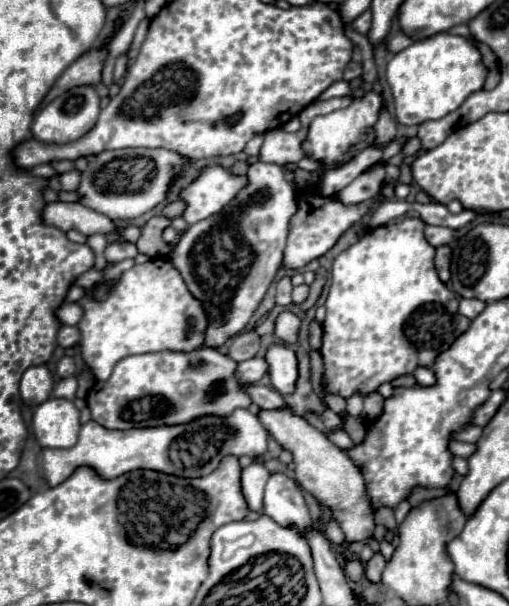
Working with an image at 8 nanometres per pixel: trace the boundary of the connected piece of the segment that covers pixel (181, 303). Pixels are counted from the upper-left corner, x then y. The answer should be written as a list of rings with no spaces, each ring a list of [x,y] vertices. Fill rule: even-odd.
[[[152,259],[144,265],[134,265],[114,281],[106,299],[94,299],[90,291],[86,291],[78,305],[84,311],[78,323],[82,333],[82,359],[98,381],[106,381],[114,365],[128,355],[194,351],[204,339],[206,315],[202,305],[190,295],[186,283],[168,259]]]

